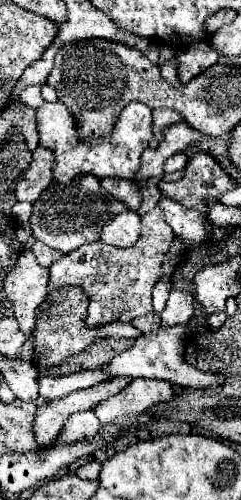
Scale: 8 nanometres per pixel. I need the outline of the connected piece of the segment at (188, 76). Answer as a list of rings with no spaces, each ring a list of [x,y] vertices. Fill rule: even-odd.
[[[207,41],[191,43],[189,47],[181,49],[177,53],[177,77],[181,83],[191,81],[195,75],[203,73],[211,65],[215,65],[219,59],[217,49],[211,47]]]

